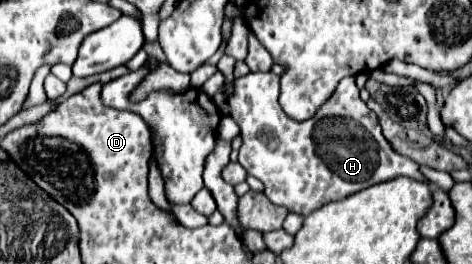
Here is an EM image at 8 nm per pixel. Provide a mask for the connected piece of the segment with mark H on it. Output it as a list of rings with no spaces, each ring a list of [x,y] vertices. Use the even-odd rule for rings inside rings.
[[[251,72],[235,80],[235,92],[227,100],[231,118],[239,128],[243,126],[239,162],[249,176],[263,182],[263,192],[273,204],[307,216],[323,204],[343,200],[389,178],[407,176],[425,180],[419,166],[411,158],[397,154],[383,138],[375,112],[359,98],[355,76],[343,78],[333,96],[305,122],[295,122],[283,114],[277,102],[279,93],[280,76],[273,72]]]

